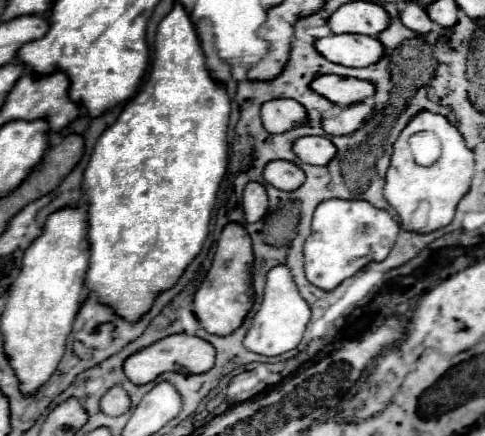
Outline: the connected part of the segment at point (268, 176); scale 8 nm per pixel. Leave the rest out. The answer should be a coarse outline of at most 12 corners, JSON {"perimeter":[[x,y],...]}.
{"perimeter":[[271,161],[263,177],[273,187],[295,191],[305,173],[291,161]]}

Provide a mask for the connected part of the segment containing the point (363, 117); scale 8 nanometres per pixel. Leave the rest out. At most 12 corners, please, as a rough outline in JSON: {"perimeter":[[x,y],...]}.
{"perimeter":[[357,103],[323,119],[329,135],[351,135],[373,117],[373,105]]}

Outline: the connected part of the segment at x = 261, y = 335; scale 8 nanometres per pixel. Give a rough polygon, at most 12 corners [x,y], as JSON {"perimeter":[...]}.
{"perimeter":[[285,265],[267,273],[245,337],[253,353],[295,349],[311,309]]}

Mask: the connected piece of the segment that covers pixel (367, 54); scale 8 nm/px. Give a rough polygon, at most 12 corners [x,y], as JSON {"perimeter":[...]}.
{"perimeter":[[329,35],[315,47],[329,61],[369,67],[385,55],[369,35]]}

